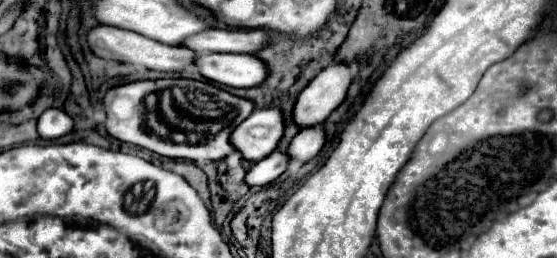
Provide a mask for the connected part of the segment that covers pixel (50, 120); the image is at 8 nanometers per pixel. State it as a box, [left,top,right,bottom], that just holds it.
[37,108,73,140]

